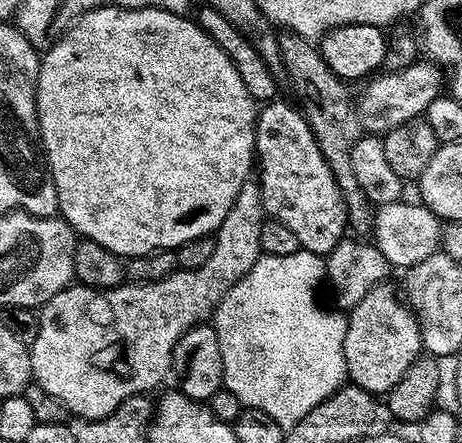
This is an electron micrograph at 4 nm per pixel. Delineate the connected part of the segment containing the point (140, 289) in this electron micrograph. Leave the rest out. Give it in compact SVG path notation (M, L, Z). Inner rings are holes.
M239 210L229 212L228 217L221 222L220 227L215 231L214 239L212 240L212 253L210 258L206 258L206 262L201 268L177 270L170 273L169 276L163 276L161 280L151 282L125 282L118 288L87 288L85 284L76 282L69 287L63 288L58 294L54 294L54 298L50 298L39 309L38 319L40 325L36 331L34 342L28 348L28 363L32 366L31 379L39 384L42 390L46 390L46 394L53 396L71 415L73 412L74 415L80 416L79 419L81 421L100 420L104 416L109 416L126 398L151 393L151 388L157 387L156 389L159 389L161 387L159 384L163 382L164 376L166 380L166 377L169 375L172 366L172 351L178 337L195 326L195 324L207 321L213 315L220 299L252 269L254 262L260 259L262 253L258 246L258 230L260 229L262 216L259 211L256 212L239 212Z

